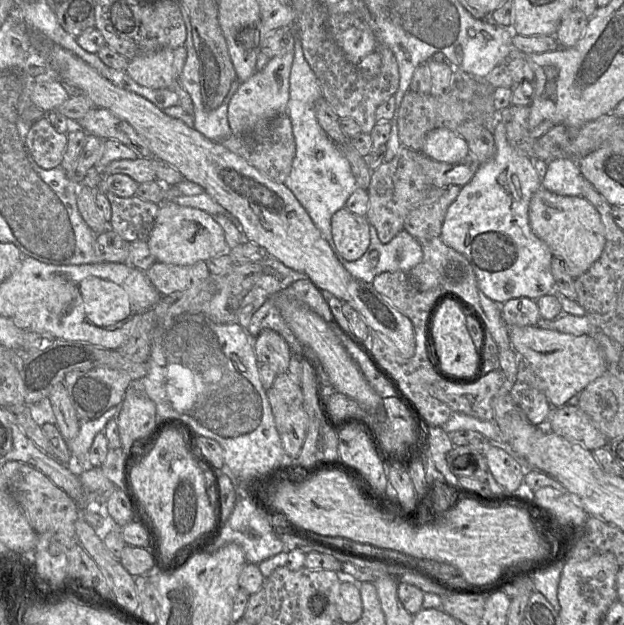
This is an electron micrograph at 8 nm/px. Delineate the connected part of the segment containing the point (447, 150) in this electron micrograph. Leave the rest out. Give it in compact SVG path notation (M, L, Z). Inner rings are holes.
M439 128L426 135L422 152L438 162L458 163L469 155L469 147L460 136L448 129Z

